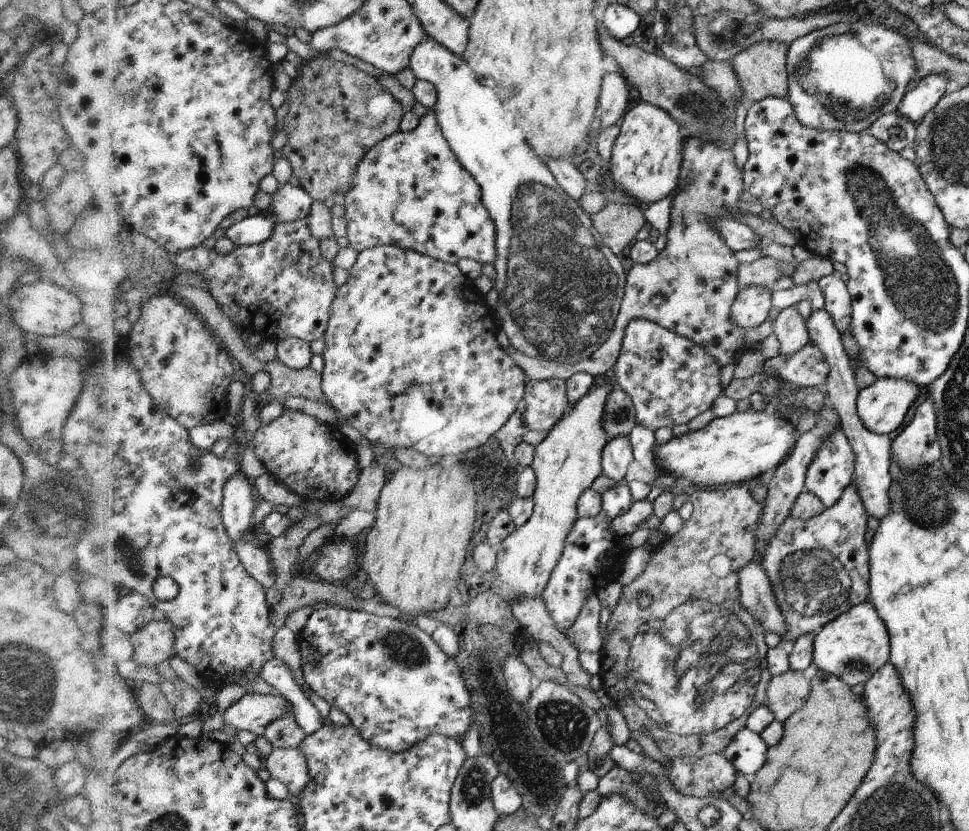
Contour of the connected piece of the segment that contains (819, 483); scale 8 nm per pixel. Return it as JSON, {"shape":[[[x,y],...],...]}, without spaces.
{"shape":[[[842,427],[834,429],[815,454],[807,470],[805,490],[815,494],[826,509],[833,507],[842,498],[844,489],[853,482],[856,462],[852,442],[849,441]]]}

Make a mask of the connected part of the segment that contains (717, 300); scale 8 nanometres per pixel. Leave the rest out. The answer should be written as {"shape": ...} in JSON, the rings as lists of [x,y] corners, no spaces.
{"shape":[[[685,135],[682,153],[682,169],[677,193],[671,201],[666,246],[652,262],[645,265],[636,263],[629,270],[623,308],[608,342],[604,341],[588,360],[575,365],[532,358],[510,346],[508,353],[527,374],[528,380],[566,380],[571,374],[582,371],[605,375],[620,356],[625,328],[636,319],[648,319],[695,342],[712,355],[721,368],[735,363],[746,351],[746,330],[732,321],[733,303],[740,293],[740,263],[715,227],[715,218],[719,217],[743,222],[732,217],[733,210],[739,210],[740,194],[746,190],[743,169],[737,165],[734,153],[728,147],[705,143],[696,137]]]}

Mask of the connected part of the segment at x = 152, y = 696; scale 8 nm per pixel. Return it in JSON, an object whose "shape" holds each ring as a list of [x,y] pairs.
{"shape":[[[144,683],[136,688],[139,703],[149,723],[175,723],[176,712],[159,684]]]}

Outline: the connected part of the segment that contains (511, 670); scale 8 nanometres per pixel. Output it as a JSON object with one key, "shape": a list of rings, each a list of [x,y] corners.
{"shape":[[[516,655],[506,657],[502,667],[507,693],[517,703],[526,705],[533,691],[530,669]]]}

